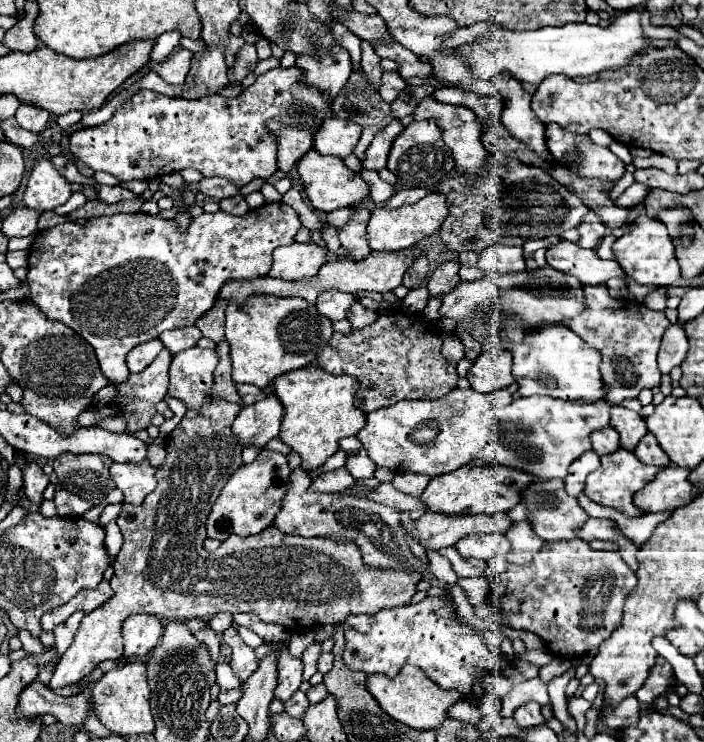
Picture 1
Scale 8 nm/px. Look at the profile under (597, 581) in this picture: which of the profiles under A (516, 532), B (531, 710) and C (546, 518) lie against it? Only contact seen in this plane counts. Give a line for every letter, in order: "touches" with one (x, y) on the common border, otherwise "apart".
A: touches (529, 560)
B: apart
C: touches (561, 539)

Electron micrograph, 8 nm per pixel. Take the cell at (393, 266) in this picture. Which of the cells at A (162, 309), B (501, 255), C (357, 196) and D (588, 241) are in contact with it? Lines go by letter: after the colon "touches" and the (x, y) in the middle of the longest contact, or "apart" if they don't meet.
A: touches (240, 279)
B: apart
C: apart
D: apart

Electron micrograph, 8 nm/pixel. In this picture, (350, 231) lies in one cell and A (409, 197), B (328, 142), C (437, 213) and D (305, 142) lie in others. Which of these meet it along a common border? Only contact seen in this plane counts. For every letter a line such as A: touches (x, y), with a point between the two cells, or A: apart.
A: apart
B: apart
C: touches (367, 233)
D: apart

